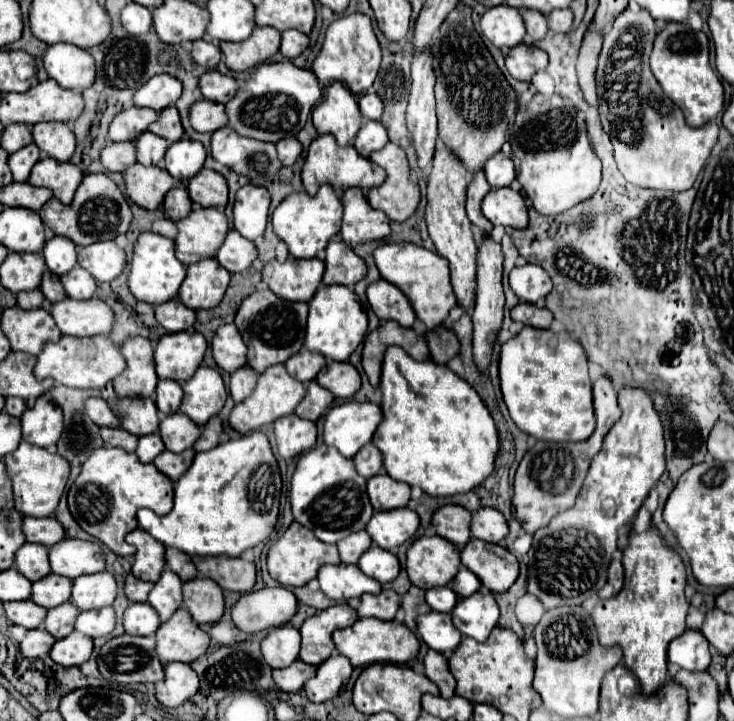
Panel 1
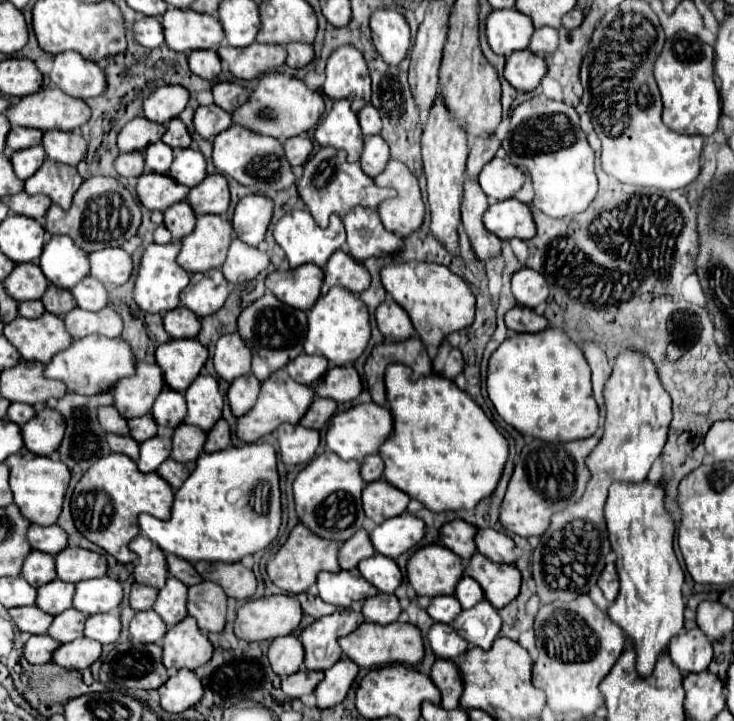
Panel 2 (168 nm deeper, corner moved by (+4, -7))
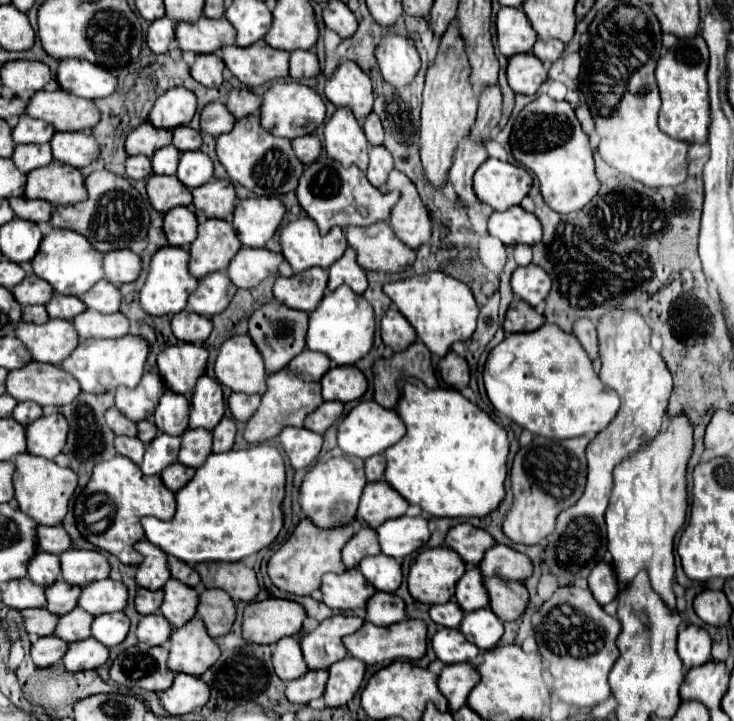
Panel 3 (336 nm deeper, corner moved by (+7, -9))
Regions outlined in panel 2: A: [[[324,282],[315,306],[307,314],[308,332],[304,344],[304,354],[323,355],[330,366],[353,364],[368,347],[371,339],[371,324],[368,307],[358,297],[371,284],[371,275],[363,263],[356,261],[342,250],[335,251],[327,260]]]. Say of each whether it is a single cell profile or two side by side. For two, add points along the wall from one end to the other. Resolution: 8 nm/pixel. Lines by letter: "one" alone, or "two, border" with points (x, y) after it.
A: two, border (322, 294), (335, 285), (345, 286), (357, 294)

